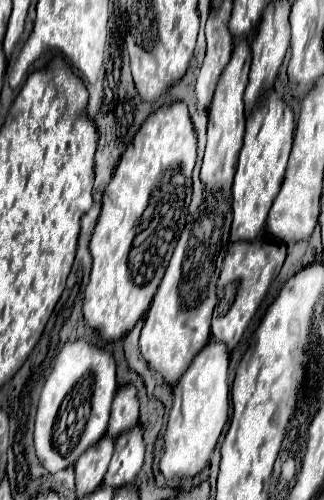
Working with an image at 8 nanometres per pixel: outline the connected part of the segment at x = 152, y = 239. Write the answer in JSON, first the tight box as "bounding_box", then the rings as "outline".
{"bounding_box":[83,105,197,341],"outline":[[[163,105],[147,117],[145,125],[141,125],[137,137],[133,139],[133,147],[123,153],[115,175],[105,189],[103,209],[91,237],[93,271],[83,297],[83,315],[87,325],[91,329],[97,329],[107,341],[117,341],[125,333],[129,333],[135,323],[147,313],[153,301],[153,295],[175,251],[177,239],[185,227],[185,215],[191,201],[191,171],[195,159],[197,137],[187,113],[187,105]]]}

